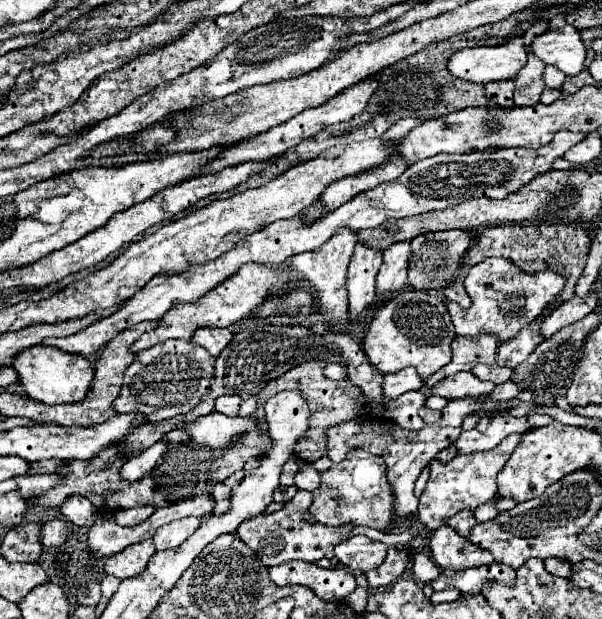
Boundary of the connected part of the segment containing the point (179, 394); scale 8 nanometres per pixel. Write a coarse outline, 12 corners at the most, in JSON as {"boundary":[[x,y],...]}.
{"boundary":[[168,339],[134,355],[116,413],[156,423],[208,393],[214,357]]}

